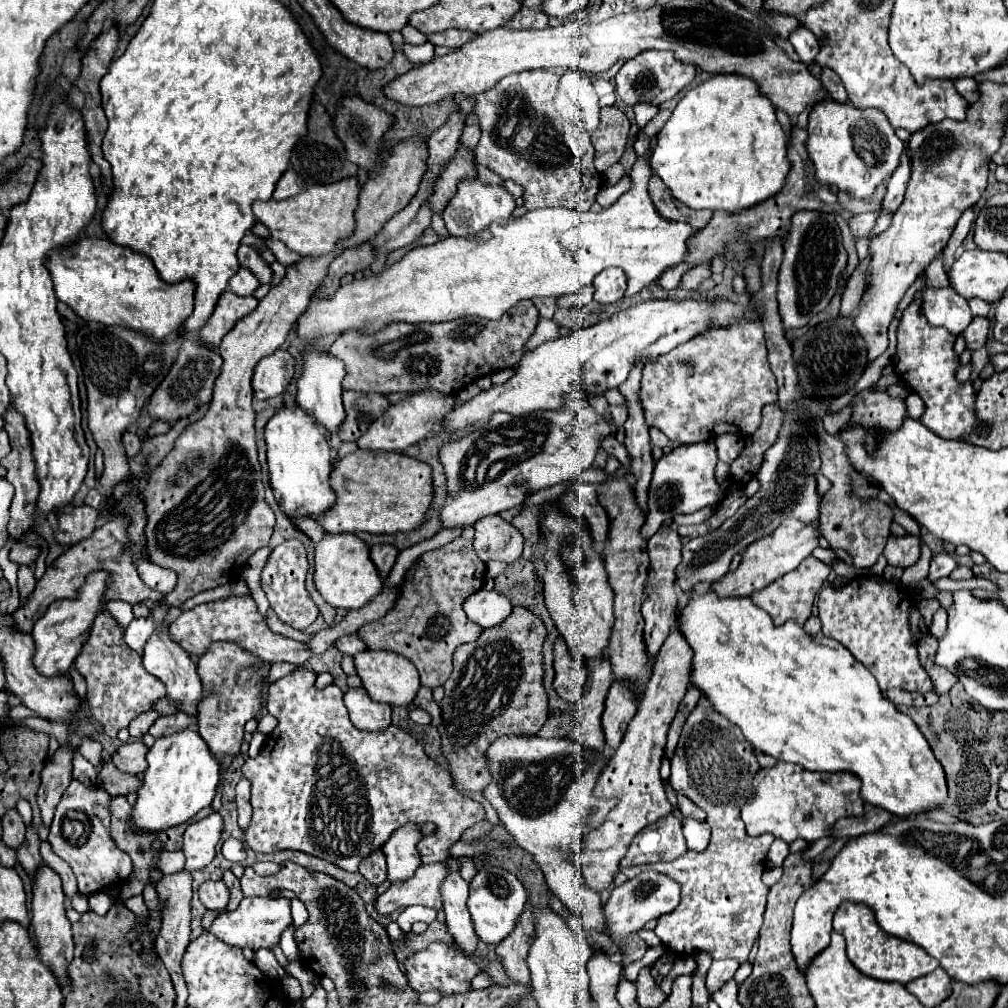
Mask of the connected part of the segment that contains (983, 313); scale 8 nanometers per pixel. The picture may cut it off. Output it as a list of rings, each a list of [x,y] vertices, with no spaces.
[[[970,299],[970,309],[974,317],[988,317],[990,315],[990,303],[982,299]]]

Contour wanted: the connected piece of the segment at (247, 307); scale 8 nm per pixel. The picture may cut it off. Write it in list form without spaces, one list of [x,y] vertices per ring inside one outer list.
[[[227,288],[216,303],[216,309],[206,323],[206,327],[198,333],[198,337],[212,349],[218,349],[222,337],[242,319],[246,313],[252,313],[258,306],[259,300],[253,295],[238,296]]]

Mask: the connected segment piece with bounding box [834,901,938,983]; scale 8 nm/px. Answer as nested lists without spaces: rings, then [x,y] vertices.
[[[844,901],[834,913],[834,931],[844,935],[846,943],[848,943],[846,953],[848,953],[848,959],[854,963],[854,967],[872,979],[910,983],[922,975],[932,973],[938,967],[938,961],[934,957],[930,957],[918,945],[884,933],[880,929],[880,925],[876,923],[874,913],[870,913],[868,905],[864,905],[864,903]]]

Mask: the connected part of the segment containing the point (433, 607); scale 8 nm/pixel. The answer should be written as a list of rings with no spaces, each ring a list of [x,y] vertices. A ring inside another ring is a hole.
[[[466,527],[452,543],[424,553],[406,573],[406,593],[398,597],[398,605],[382,621],[356,631],[368,649],[390,649],[408,657],[420,673],[420,685],[430,689],[444,685],[450,677],[456,647],[476,641],[482,633],[482,627],[472,623],[462,609],[464,599],[486,581],[486,563],[476,555],[472,539],[474,527]]]

